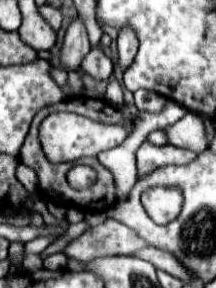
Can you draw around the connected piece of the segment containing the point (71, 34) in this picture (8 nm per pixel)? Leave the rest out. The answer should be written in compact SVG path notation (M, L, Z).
M74 17L66 29L66 37L62 45L62 63L66 65L68 71L74 71L80 67L80 61L88 51L90 51L90 41L84 21L80 17Z

